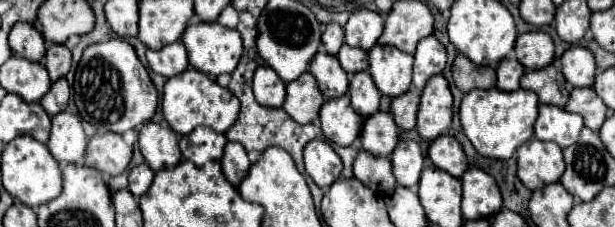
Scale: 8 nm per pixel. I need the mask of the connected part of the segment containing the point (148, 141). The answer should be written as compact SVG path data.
M151 121L139 131L139 149L153 171L175 167L181 161L177 135L173 129Z

